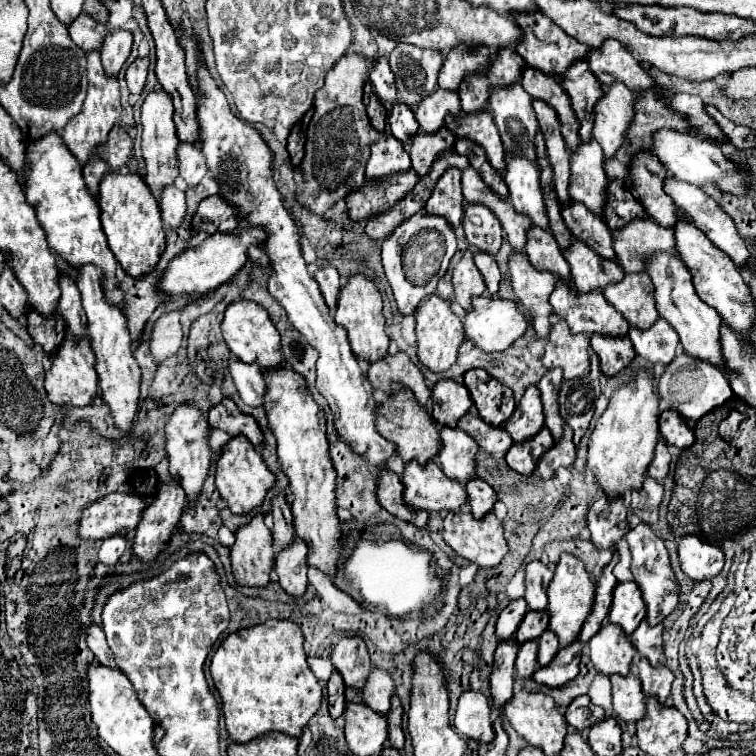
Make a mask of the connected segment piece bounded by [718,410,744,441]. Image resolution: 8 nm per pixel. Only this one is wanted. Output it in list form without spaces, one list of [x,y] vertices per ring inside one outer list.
[[[731,410],[726,420],[723,420],[718,428],[718,432],[726,441],[732,441],[732,435],[738,430],[738,425],[744,417],[735,410]]]

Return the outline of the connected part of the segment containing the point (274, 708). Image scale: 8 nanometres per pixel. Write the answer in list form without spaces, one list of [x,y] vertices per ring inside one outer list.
[[[268,619],[222,639],[210,663],[210,675],[220,693],[232,741],[248,743],[270,731],[302,735],[302,727],[318,711],[322,699],[322,687],[306,663],[302,643],[300,627],[288,619]]]

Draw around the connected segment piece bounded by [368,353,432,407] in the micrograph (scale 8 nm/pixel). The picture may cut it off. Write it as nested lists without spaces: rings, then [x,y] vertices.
[[[406,353],[388,355],[388,357],[368,365],[368,381],[372,383],[372,387],[382,389],[386,395],[392,395],[392,385],[400,383],[414,393],[416,401],[422,403],[422,407],[426,407],[430,393],[432,393],[424,381],[424,375],[410,361],[410,357]]]

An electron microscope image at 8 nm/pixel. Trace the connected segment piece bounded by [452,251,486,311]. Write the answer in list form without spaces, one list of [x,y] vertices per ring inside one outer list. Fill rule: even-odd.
[[[466,251],[460,263],[452,271],[452,285],[454,285],[454,299],[468,311],[470,299],[476,295],[482,295],[486,291],[486,285],[482,281],[480,271],[474,265],[474,253]]]

